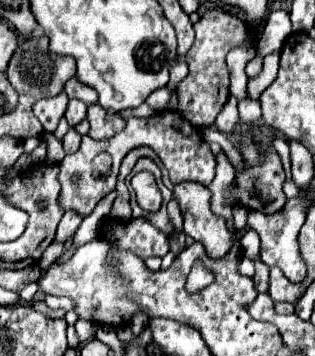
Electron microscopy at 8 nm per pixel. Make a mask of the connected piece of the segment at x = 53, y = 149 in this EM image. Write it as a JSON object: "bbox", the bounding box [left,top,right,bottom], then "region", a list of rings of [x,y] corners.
{"bbox":[42,134,66,164],"region":[[[42,134],[42,138],[48,142],[48,158],[52,160],[52,162],[56,162],[58,164],[58,160],[60,158],[64,158],[66,154],[64,154],[64,148],[62,148],[62,144],[56,140],[56,136],[54,134]]]}

